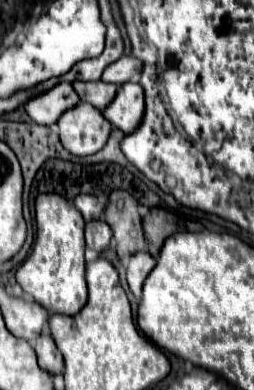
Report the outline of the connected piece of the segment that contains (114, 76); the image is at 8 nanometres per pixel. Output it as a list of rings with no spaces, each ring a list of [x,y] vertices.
[[[123,56],[117,62],[113,62],[111,66],[107,66],[101,80],[121,86],[121,84],[125,84],[129,80],[137,80],[139,72],[141,72],[141,60],[137,60],[133,56]]]

